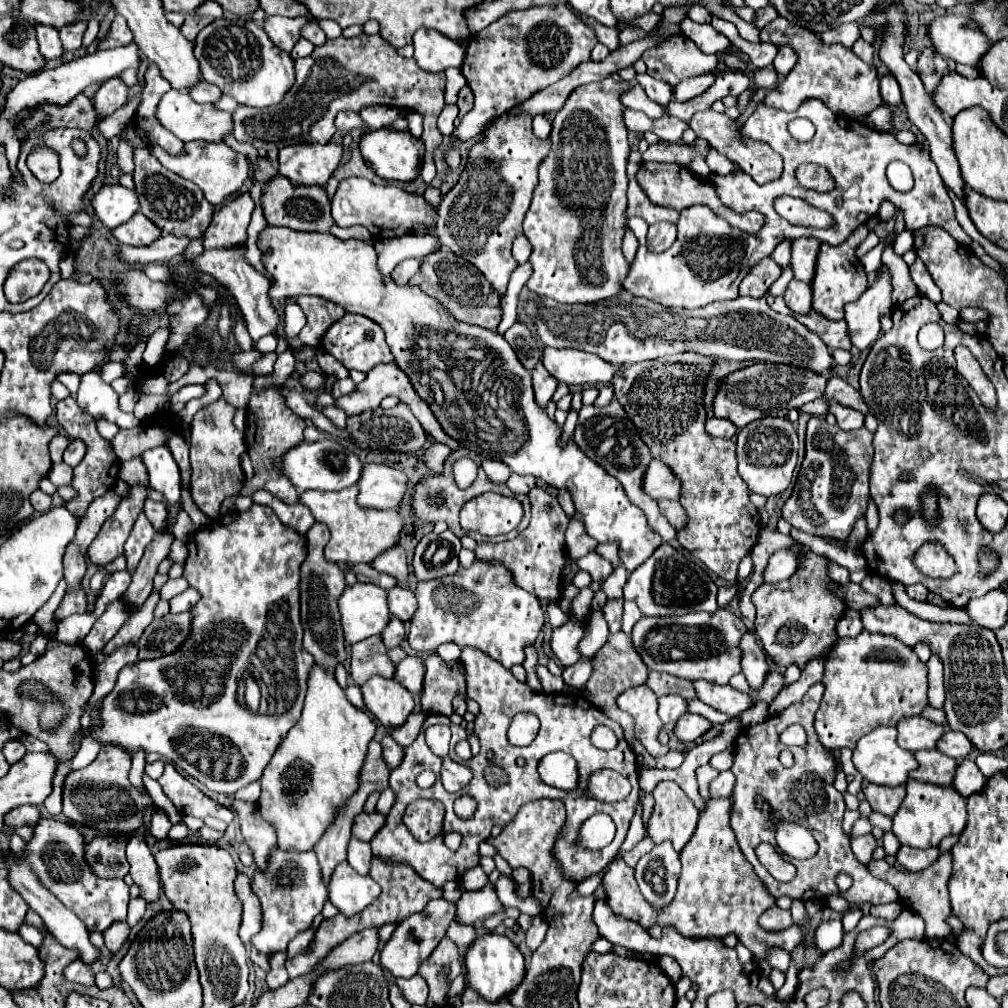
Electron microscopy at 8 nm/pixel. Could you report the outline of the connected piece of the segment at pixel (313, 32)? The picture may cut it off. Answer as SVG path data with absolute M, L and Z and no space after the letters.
M307 24L307 28L303 28L301 36L307 38L309 42L313 42L315 46L321 46L321 44L327 40L325 34L323 34L323 30L321 30L317 24Z

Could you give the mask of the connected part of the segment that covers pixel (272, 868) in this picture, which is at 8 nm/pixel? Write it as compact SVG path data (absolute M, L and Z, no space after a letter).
M275 848L269 854L267 868L255 870L251 878L251 890L261 900L263 908L263 926L259 934L251 938L251 946L263 954L267 952L285 952L287 944L299 934L311 928L313 918L323 910L327 902L327 886L321 876L321 868L313 850L281 850Z

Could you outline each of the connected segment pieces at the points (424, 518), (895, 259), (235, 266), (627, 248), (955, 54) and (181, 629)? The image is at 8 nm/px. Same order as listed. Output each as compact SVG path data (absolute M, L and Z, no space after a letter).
M467 448L455 450L455 452L445 460L441 474L423 476L423 478L415 484L415 488L413 488L413 500L411 500L411 512L413 512L415 518L419 518L421 522L431 522L431 524L435 524L435 522L447 522L449 530L451 530L455 536L459 536L459 538L467 534L467 532L459 526L459 510L461 510L461 506L465 504L465 500L471 500L471 498L479 496L479 492L491 492L491 490L493 490L493 492L499 492L499 494L505 494L505 496L513 496L513 492L511 492L505 484L493 484L493 482L487 478L487 474L483 472L481 464L479 464L477 480L475 480L467 490L459 490L459 488L455 486L455 482L453 482L451 466L453 466L453 462L455 462L457 458L461 458L461 456L469 456L469 458L473 458L477 464L481 462L481 458L479 458L475 452L467 450Z
M889 244L884 250L881 262L891 274L893 305L902 304L905 300L918 294L917 287L910 276L909 267L902 257L893 252L893 244Z
M237 244L233 248L215 248L215 250L205 250L203 254L199 256L193 256L193 258L185 258L185 262L189 260L195 268L199 268L201 272L207 272L211 274L215 280L219 280L221 284L225 284L229 288L229 292L235 296L241 312L243 312L243 318L245 318L245 324L247 324L247 330L255 340L259 340L259 336L265 336L265 334L273 334L279 326L279 316L277 312L273 310L271 306L271 298L267 296L267 278L255 270L247 258L245 258L245 244Z
M625 224L625 238L623 238L623 254L625 254L625 258L631 262L633 260L633 256L635 256L635 252L637 252L637 238L635 238L635 234L629 230L629 226Z
M939 16L927 26L927 30L935 50L959 64L977 66L983 52L987 52L987 46L991 46L983 32L979 32L979 26L967 16Z
M167 614L159 620L153 620L143 636L139 638L139 658L149 660L149 658L159 658L165 656L167 652L175 652L175 646L179 646L189 632L191 626L191 614Z

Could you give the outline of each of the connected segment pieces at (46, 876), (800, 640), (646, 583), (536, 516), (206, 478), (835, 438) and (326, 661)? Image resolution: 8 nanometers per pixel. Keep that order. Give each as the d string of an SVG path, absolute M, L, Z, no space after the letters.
M41 818L35 828L35 838L29 842L27 860L35 868L37 876L43 884L69 908L77 914L83 924L91 930L103 932L109 924L123 920L127 916L129 904L129 886L121 878L99 880L83 860L83 836L69 822L61 822L55 818Z
M809 552L805 564L789 580L779 584L761 584L753 594L753 604L757 608L755 632L763 650L777 666L803 666L811 656L823 654L837 638L835 624L845 610L845 604L827 590L829 580L825 558Z
M661 544L643 566L639 566L623 588L625 600L637 602L641 614L645 616L679 616L687 614L689 610L705 610L715 612L717 606L717 586L707 576L705 570L699 568L695 562L685 558L669 544Z
M535 486L527 496L531 505L531 519L529 526L517 536L517 540L507 540L499 544L481 542L477 544L475 554L483 562L501 562L511 572L515 586L535 594L539 600L555 600L559 598L561 568L567 562L563 536L569 526L569 516L563 512L557 498L539 486Z
M221 398L219 402L205 406L199 410L191 422L190 464L191 464L191 496L197 508L209 516L219 516L219 506L227 496L233 496L243 486L243 472L239 466L239 456L243 452L245 440L243 432L233 426L235 408L225 404Z
M813 416L807 424L807 454L791 498L783 506L783 520L805 534L827 536L843 544L857 518L865 516L871 476L871 432L867 428L845 432L829 426L825 416Z
M315 522L311 532L307 532L307 558L301 564L299 590L301 590L301 624L305 630L303 646L307 652L313 654L315 662L323 664L327 670L333 670L337 662L343 662L347 658L337 608L337 600L345 588L345 574L337 564L323 558L323 548L327 540L329 540L327 526Z

